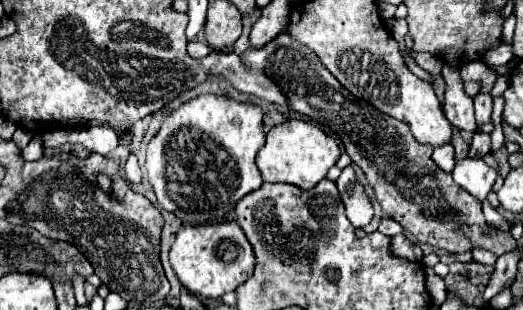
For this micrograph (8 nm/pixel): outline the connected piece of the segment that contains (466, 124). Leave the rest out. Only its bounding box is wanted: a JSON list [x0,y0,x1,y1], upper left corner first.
[442,63,476,133]

